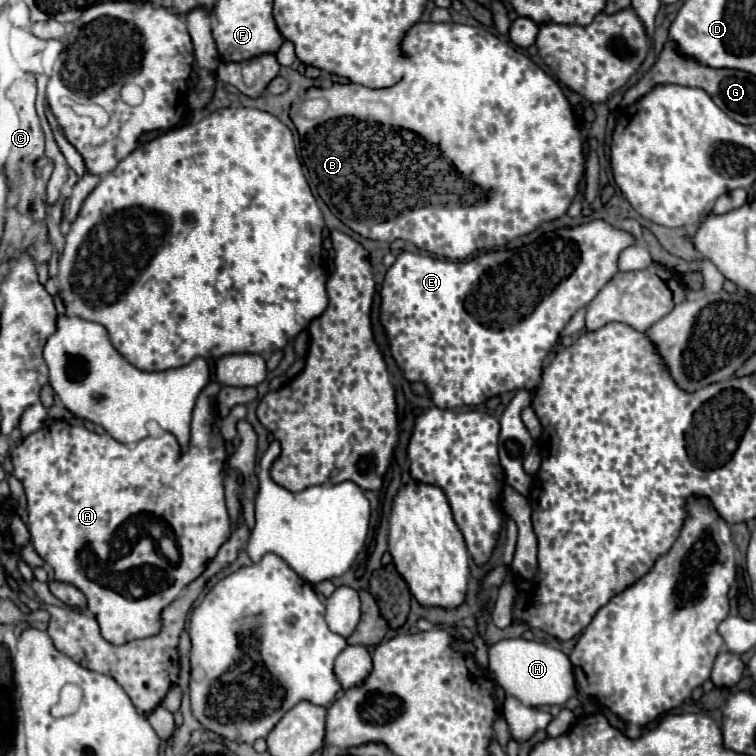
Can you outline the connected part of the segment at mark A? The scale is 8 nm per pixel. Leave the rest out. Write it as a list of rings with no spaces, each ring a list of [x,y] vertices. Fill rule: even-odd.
[[[208,389],[200,393],[186,453],[180,451],[172,433],[146,437],[126,447],[110,435],[88,431],[80,421],[50,421],[12,451],[12,473],[24,481],[28,497],[28,529],[34,549],[54,567],[56,581],[70,583],[86,595],[102,637],[114,645],[156,635],[162,609],[204,573],[230,535],[222,483],[226,449],[212,401],[214,395]]]

